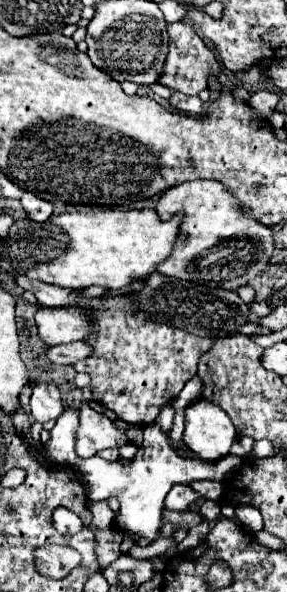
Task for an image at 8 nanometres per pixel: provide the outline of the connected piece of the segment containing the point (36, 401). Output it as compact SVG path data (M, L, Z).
M39 382L31 394L31 414L37 422L57 420L63 414L63 402L59 396L59 388L53 382Z

